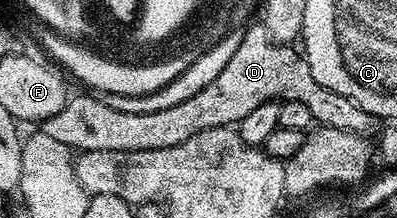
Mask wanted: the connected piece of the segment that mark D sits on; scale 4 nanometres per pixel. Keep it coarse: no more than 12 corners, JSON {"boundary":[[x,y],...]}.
{"boundary":[[263,22],[194,98],[130,114],[73,95],[42,130],[77,153],[162,150],[297,100],[317,125],[378,117],[326,90]]}

